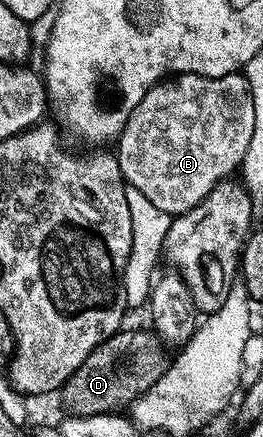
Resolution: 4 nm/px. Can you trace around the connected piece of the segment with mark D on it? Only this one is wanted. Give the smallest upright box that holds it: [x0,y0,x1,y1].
[61,327,170,415]

